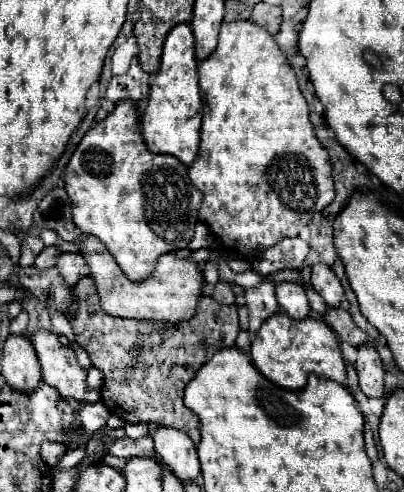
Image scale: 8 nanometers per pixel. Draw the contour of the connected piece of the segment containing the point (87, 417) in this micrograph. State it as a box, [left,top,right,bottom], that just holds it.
[79,404,111,432]

